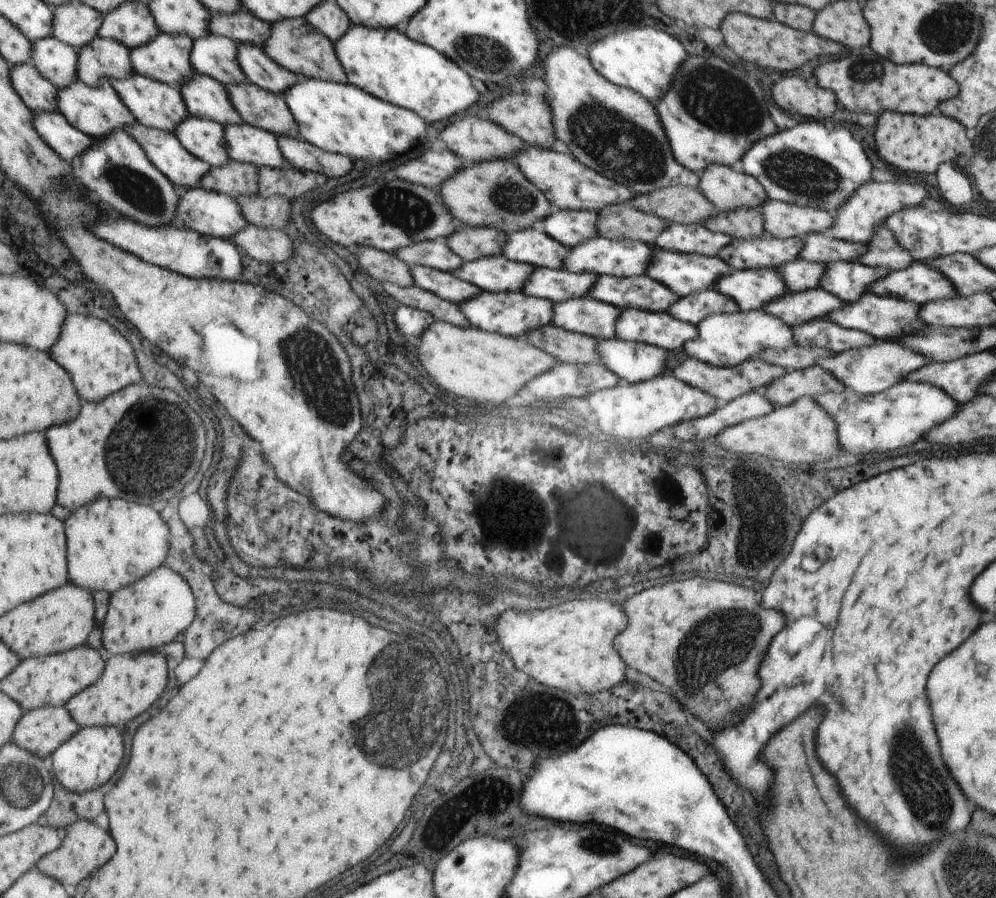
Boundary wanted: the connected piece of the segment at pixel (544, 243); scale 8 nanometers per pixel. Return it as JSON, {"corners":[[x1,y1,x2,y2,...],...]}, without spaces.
{"corners":[[532,227,508,235,503,255,534,267,564,269,571,250,545,232]]}

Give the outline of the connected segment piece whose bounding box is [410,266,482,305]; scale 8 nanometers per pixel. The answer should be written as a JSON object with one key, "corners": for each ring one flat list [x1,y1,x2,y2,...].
{"corners":[[411,266,415,286,437,294,444,300,459,305,461,302,476,298,481,288,474,283,461,279,448,271,436,270,427,266]]}

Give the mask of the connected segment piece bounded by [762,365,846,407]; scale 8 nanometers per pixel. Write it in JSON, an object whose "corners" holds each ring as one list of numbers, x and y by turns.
{"corners":[[809,366,806,370,788,371,786,376,771,382,762,393,775,407,790,406,795,400,819,397,827,392,844,392,844,384,821,366]]}

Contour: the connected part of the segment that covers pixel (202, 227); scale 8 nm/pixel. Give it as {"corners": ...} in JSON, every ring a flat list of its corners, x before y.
{"corners":[[204,187,182,189,178,222,192,230,200,231,200,234,228,239,229,241,239,237,240,232,244,232,250,226,250,222,237,198,228,196,228,194,220,194,215,190,206,190]]}

